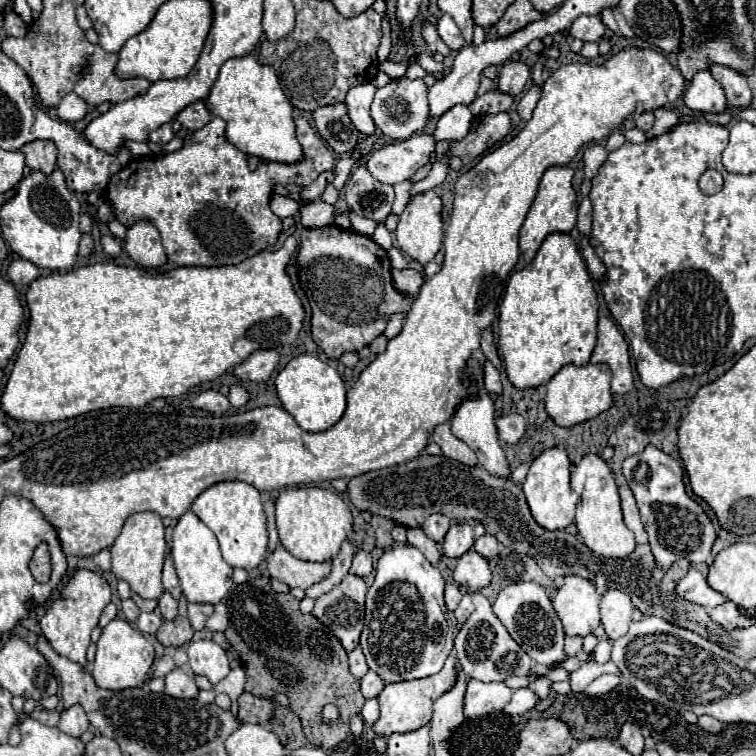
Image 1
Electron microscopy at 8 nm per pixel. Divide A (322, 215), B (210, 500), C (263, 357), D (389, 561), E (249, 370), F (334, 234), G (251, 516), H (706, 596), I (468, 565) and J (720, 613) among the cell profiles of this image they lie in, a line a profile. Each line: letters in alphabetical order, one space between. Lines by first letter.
A
B G
C E
D
F
H
I
J

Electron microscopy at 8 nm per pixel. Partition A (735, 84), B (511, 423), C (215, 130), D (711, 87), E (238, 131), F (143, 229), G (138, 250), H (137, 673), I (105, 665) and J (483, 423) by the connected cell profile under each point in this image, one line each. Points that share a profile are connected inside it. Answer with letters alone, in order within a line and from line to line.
A
B
C
D
E
F G
H I
J

